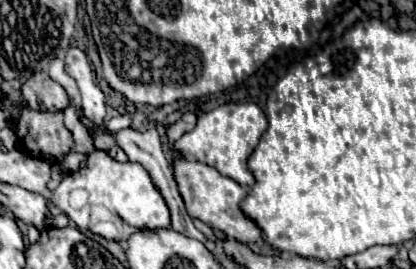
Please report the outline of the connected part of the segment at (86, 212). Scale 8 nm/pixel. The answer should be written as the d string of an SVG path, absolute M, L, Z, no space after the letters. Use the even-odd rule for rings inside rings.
M93 149L87 155L85 167L63 177L59 187L49 193L49 201L75 221L79 229L89 229L91 233L99 233L107 239L127 239L131 229L159 229L171 225L167 203L159 189L155 189L151 175L143 165L133 161L115 161L99 149ZM99 213L119 213L121 221L99 219Z

